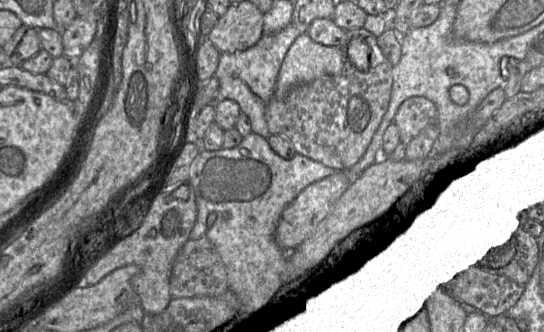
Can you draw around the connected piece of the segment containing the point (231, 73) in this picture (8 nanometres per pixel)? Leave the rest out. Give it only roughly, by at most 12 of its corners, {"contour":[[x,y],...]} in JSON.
{"contour":[[292,23],[253,47],[221,53],[220,98],[268,139],[266,108],[302,33]]}

